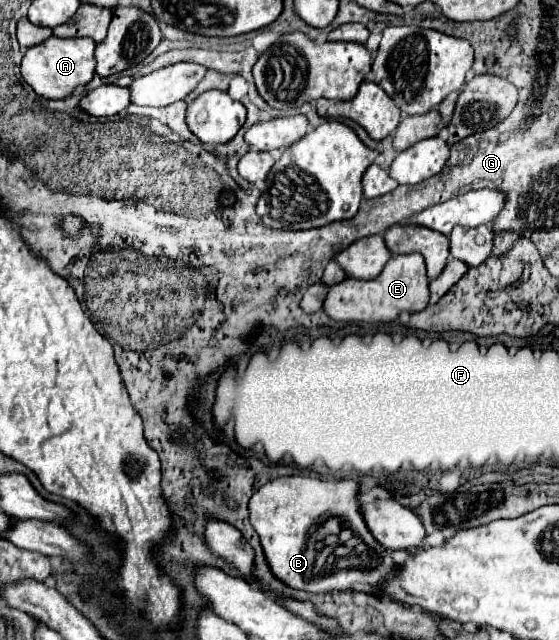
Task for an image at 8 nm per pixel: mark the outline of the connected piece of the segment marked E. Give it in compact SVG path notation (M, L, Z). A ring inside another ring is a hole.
M420 254L394 256L374 280L346 278L330 286L324 300L324 312L338 322L392 322L400 312L418 312L428 306L428 276Z

